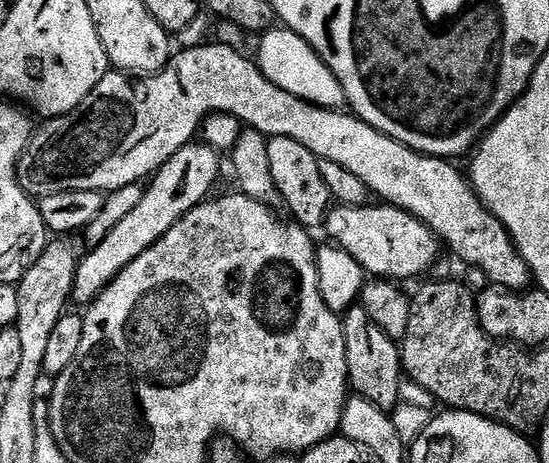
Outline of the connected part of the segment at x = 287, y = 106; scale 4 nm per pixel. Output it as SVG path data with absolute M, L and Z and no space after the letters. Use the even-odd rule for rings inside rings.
M206 43L203 47L190 47L187 51L175 50L171 54L170 62L158 72L157 75L149 77L131 77L125 71L117 69L107 70L106 75L96 85L96 89L92 89L92 93L88 93L88 97L84 97L84 101L80 101L80 105L76 105L76 109L72 109L66 115L58 115L55 119L47 119L41 125L42 128L35 130L30 136L30 143L26 146L26 152L22 154L18 160L18 183L25 188L34 186L33 194L41 197L51 195L52 193L64 193L65 191L101 191L109 193L120 189L124 185L132 185L133 183L142 183L149 180L157 171L160 170L177 153L180 149L184 149L188 144L195 142L196 136L199 134L202 122L209 115L216 113L228 113L232 117L236 117L249 130L258 131L261 135L270 139L276 137L288 137L292 141L297 141L299 145L304 145L304 149L308 149L319 159L324 161L333 161L336 165L344 165L344 169L349 169L354 176L360 177L360 181L364 181L364 185L370 190L371 196L378 195L383 204L391 207L398 207L402 211L407 211L412 217L416 217L433 233L438 236L443 244L450 246L450 251L458 259L463 259L470 267L475 267L478 271L483 271L487 275L489 282L495 287L501 287L504 291L517 291L519 293L527 290L531 286L532 276L528 265L524 261L524 257L520 257L520 253L516 249L516 245L510 239L506 227L496 218L495 215L485 207L480 201L480 197L474 192L470 186L469 178L465 174L462 175L454 168L455 164L448 159L438 159L434 155L422 155L418 151L414 151L408 145L404 145L400 141L396 141L392 137L385 135L380 129L376 129L372 125L368 125L359 119L357 115L346 109L335 109L332 107L321 107L315 103L304 101L300 97L296 97L292 93L288 93L284 89L280 89L276 85L272 85L272 81L268 81L268 77L264 77L264 73L259 69L257 62L253 58L250 59L246 55L241 55L234 47L229 47L226 43Z

